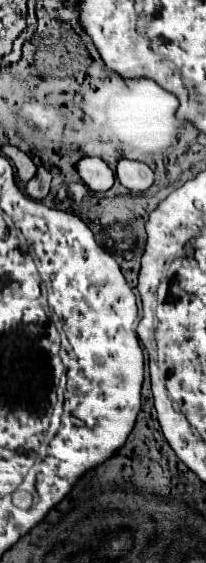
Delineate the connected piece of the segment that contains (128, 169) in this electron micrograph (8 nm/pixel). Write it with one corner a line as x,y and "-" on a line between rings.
121,158
117,162
117,178
119,182
129,188
131,192
145,192
153,186
155,182
155,174
153,170
145,164
145,162
139,162
139,160
127,160
127,158

